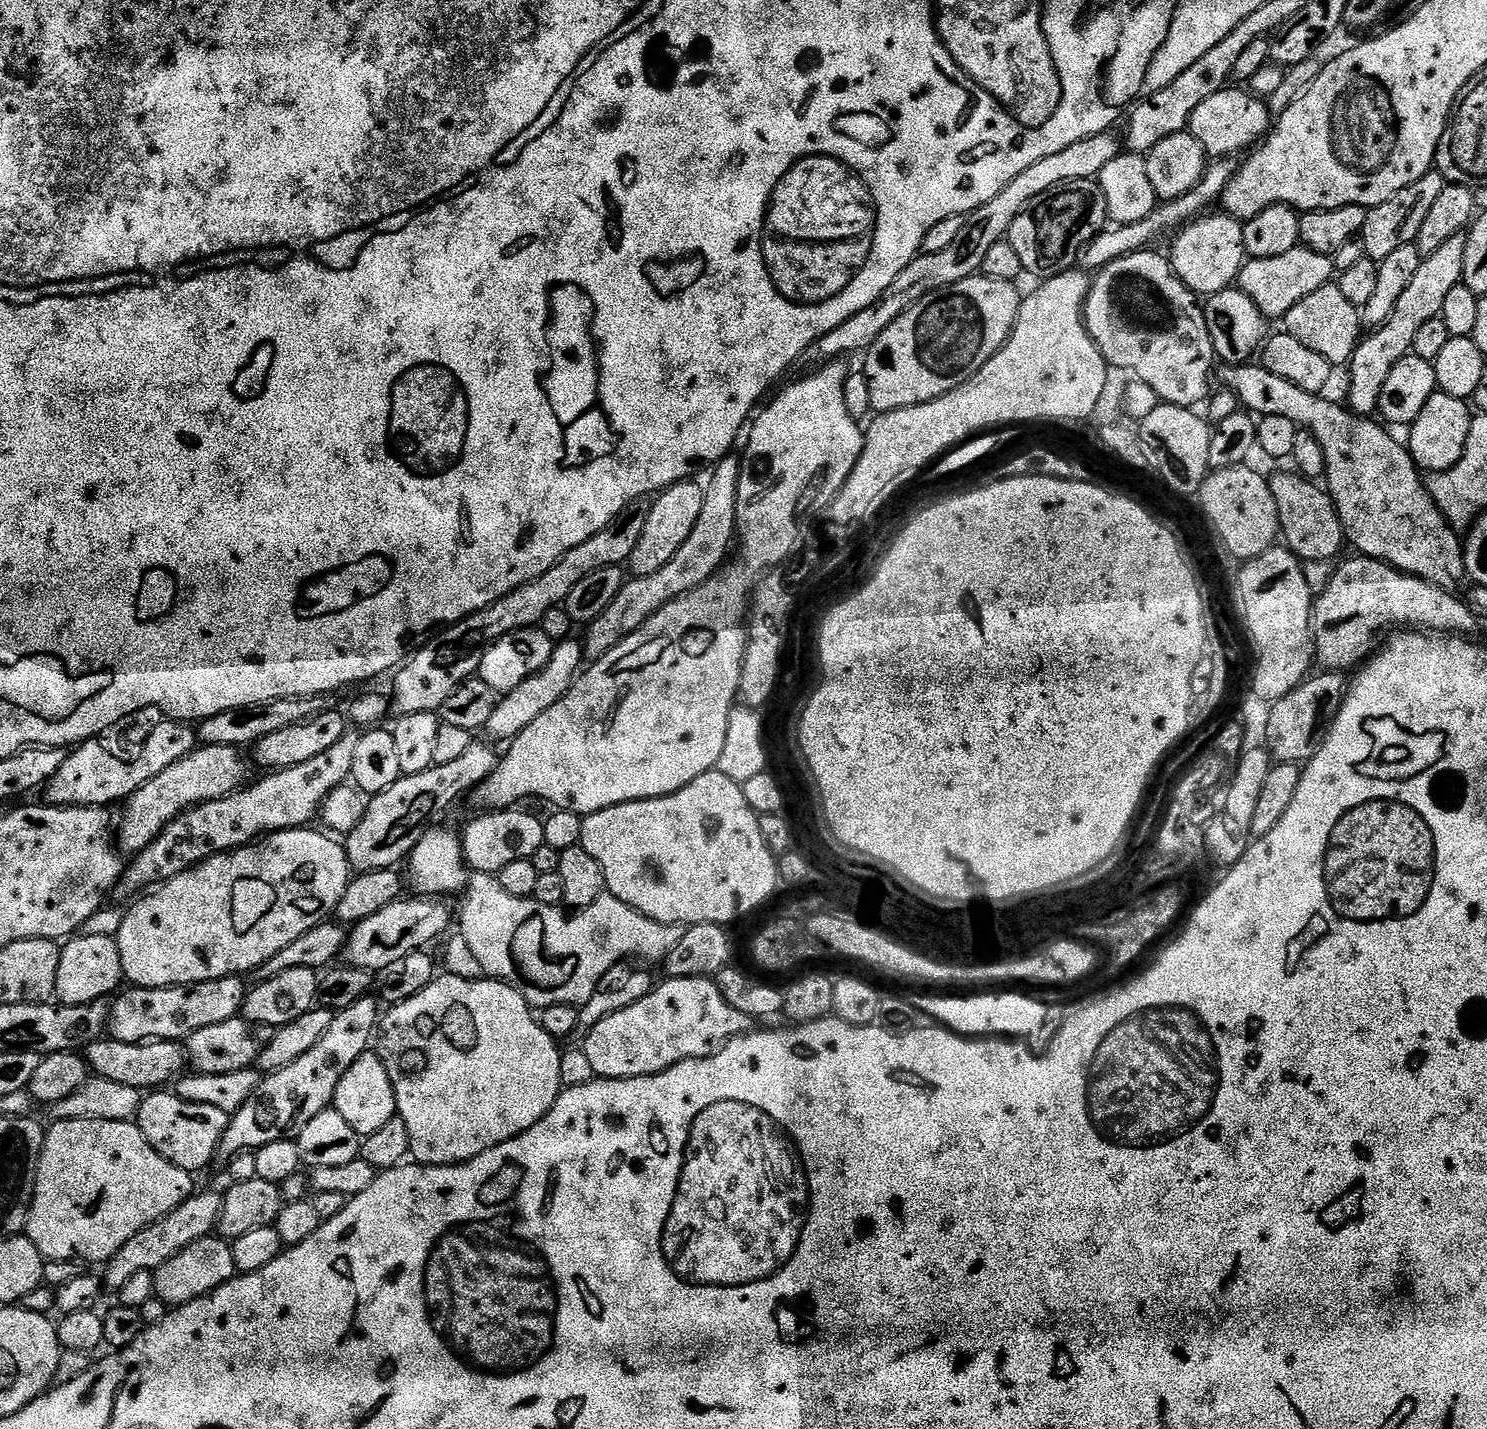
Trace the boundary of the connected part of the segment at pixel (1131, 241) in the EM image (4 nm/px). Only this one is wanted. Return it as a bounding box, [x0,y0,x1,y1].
[1078,158,1238,270]

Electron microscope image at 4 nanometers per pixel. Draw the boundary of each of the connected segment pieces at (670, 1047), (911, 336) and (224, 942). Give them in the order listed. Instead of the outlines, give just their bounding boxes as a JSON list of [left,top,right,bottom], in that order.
[[582,976,749,1080],[863,274,1022,412],[114,826,350,988]]

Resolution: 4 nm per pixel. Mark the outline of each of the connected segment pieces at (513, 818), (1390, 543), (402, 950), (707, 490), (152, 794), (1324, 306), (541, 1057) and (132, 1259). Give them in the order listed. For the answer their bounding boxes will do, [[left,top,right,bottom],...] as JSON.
[[462,807,544,874],[1218,362,1466,592],[343,898,454,974],[582,454,741,661],[114,744,249,854],[1282,282,1362,366],[374,974,562,1164],[102,1193,223,1292]]

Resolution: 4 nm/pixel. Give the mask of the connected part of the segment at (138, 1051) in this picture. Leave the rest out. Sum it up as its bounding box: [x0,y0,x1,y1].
[86,1038,186,1090]

